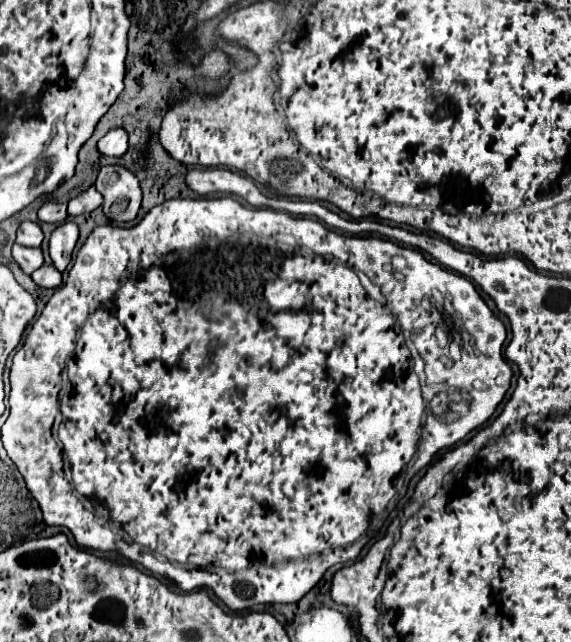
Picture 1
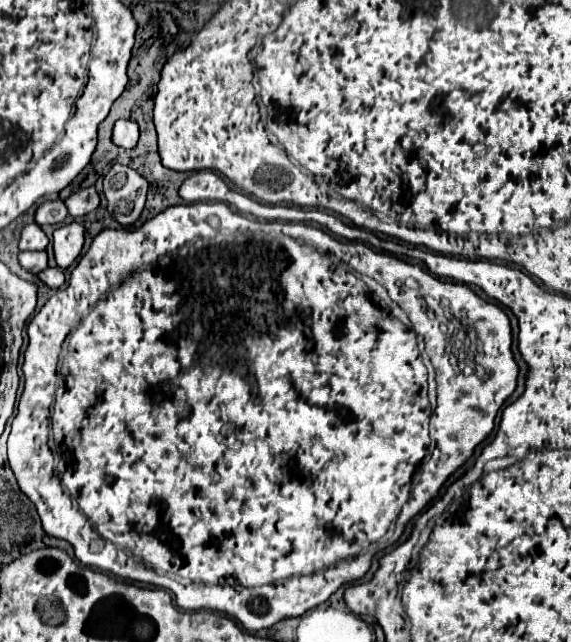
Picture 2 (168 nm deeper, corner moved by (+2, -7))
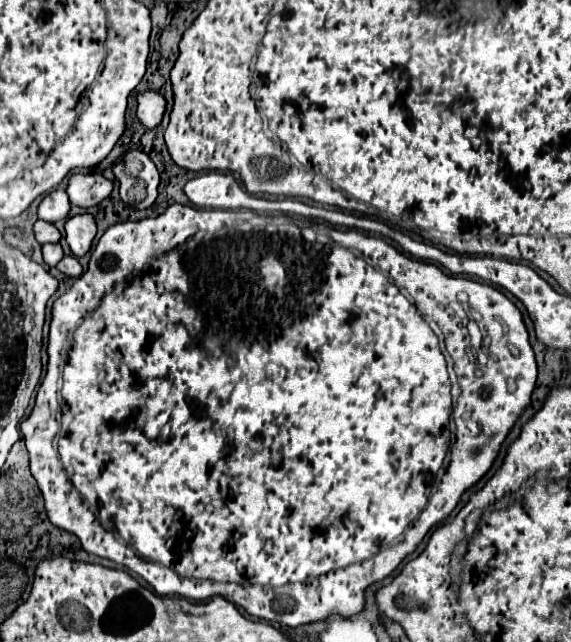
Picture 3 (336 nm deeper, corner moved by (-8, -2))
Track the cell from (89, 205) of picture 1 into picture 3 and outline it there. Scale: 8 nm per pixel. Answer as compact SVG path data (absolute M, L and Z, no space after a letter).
M100 172L92 174L72 174L66 194L74 206L90 208L106 200L112 192L112 180L104 178Z

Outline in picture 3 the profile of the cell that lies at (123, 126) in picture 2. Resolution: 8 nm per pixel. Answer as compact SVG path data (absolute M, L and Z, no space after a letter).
M146 90L138 94L138 120L144 124L144 128L152 130L162 122L162 116L166 112L166 98L156 90Z

